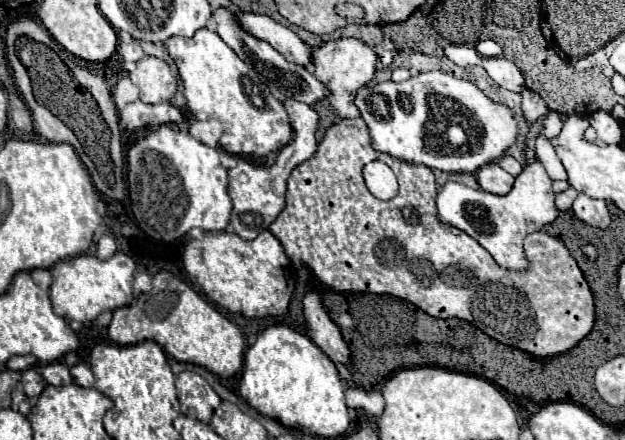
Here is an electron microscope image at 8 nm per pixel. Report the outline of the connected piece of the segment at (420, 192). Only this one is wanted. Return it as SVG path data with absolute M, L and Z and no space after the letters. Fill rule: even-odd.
M360 117L342 119L332 125L320 141L314 157L300 163L290 173L286 185L286 207L272 223L270 233L280 239L294 265L306 263L314 271L314 283L322 283L334 291L368 291L400 297L432 317L464 319L488 337L542 361L550 361L570 351L592 331L596 321L592 291L576 259L560 239L542 231L530 233L524 249L532 269L522 273L504 271L478 241L438 219L434 173L428 167L408 167L408 163L400 163L390 155L372 151L366 123ZM372 159L384 161L398 177L400 191L390 201L376 199L364 185L362 167Z

